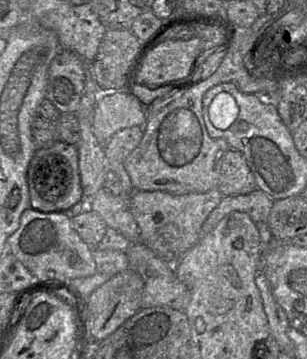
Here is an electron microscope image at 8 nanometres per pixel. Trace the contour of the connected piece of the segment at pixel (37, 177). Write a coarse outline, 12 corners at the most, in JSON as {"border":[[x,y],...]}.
{"border":[[37,148],[30,208],[61,213],[84,201],[78,148]]}

